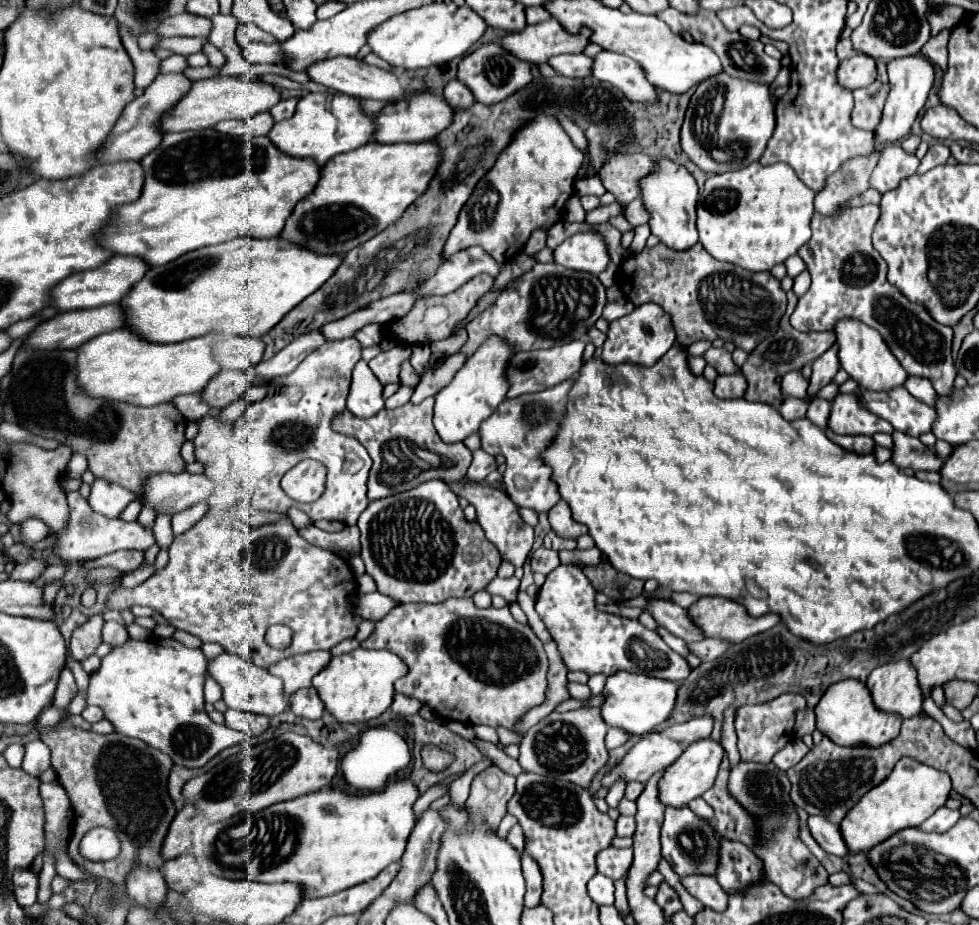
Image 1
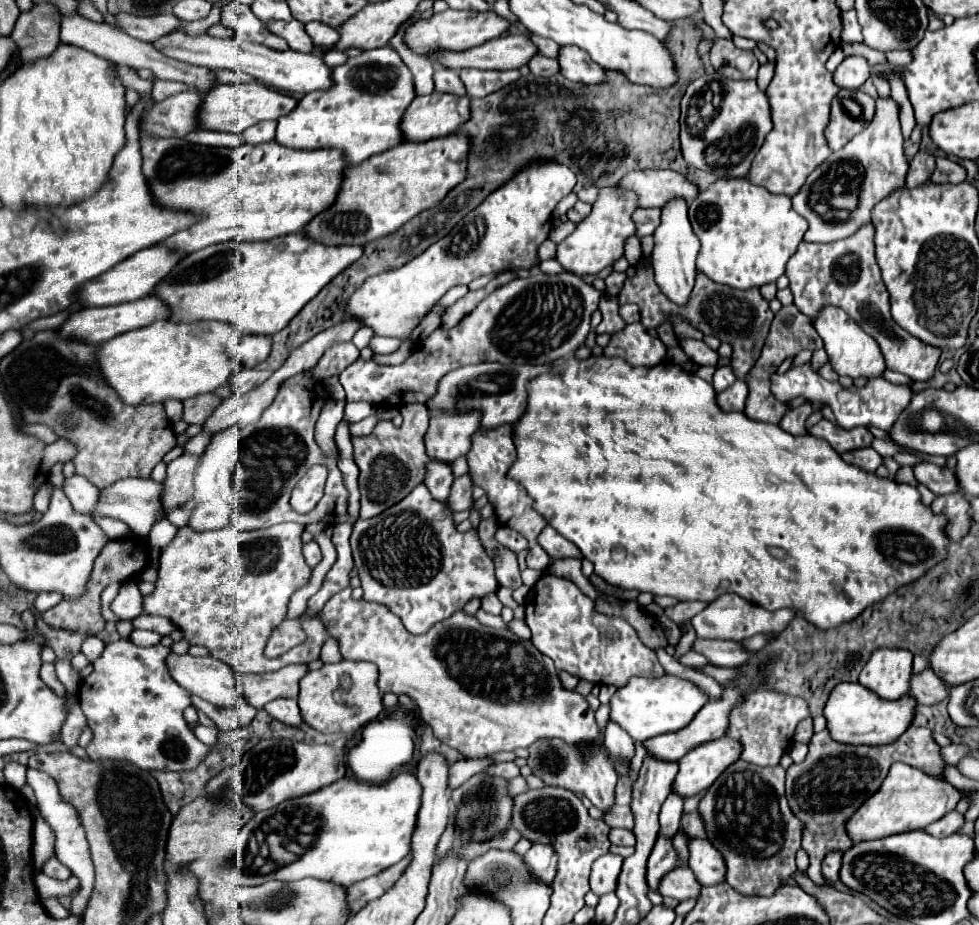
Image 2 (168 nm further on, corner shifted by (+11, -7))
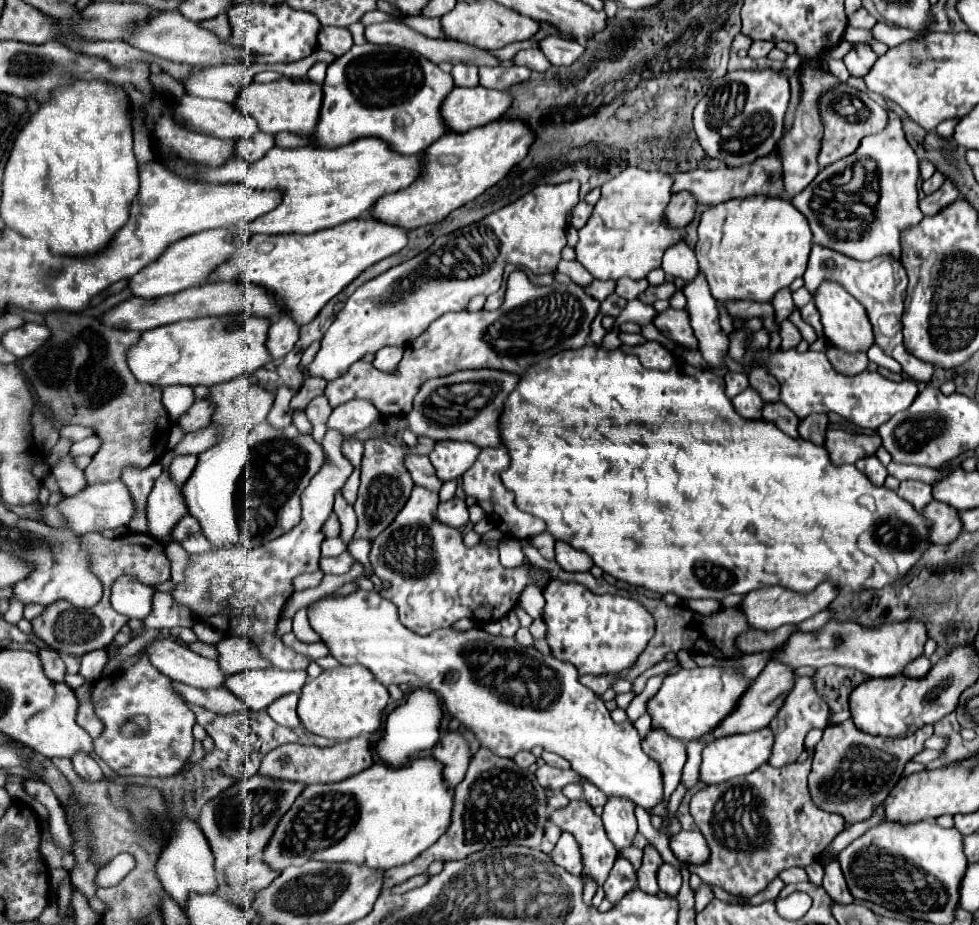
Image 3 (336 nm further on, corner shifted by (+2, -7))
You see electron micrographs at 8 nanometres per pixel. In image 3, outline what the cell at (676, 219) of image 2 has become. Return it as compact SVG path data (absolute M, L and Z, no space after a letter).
M702 271L692 281L682 287L686 295L686 311L690 315L690 325L700 343L700 353L710 365L722 367L722 359L728 353L728 335L718 325L718 307L712 297L706 277Z

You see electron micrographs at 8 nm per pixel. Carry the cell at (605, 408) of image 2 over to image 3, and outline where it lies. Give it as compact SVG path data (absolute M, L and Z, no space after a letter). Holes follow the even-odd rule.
M588 343L576 351L562 351L560 355L554 355L552 359L538 363L536 367L532 367L532 371L526 371L520 377L516 391L512 391L512 395L506 399L500 429L502 443L510 451L510 467L502 471L502 481L510 491L514 491L516 505L530 515L540 517L546 523L548 533L554 535L554 539L566 541L574 549L586 551L592 557L594 565L598 565L602 571L630 585L640 585L662 595L676 593L682 599L722 601L728 595L746 595L748 591L770 585L782 585L784 589L792 589L796 593L806 595L814 591L824 579L828 579L838 591L862 593L866 589L882 589L896 581L882 569L882 565L876 563L876 559L872 559L860 549L858 537L864 531L870 531L872 541L880 549L894 553L898 577L904 577L930 547L928 537L932 525L908 501L900 499L892 489L884 485L874 485L868 479L868 475L858 471L854 465L834 465L824 445L814 445L800 437L792 439L784 435L778 427L772 427L772 423L762 419L744 419L734 411L730 399L726 397L722 377L716 377L710 369L698 369L684 361L674 363L670 371L650 371L640 365L636 355L626 355L620 349L608 351L604 347ZM864 497L870 497L872 505L862 503ZM774 529L778 529L776 541L772 539Z

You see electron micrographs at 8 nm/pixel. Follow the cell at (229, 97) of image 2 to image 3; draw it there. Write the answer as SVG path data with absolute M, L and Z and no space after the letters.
M282 77L272 83L248 83L236 101L236 107L252 115L258 123L258 129L264 133L280 133L280 131L292 131L292 133L308 133L316 125L318 113L322 103L322 87L312 81L292 81L288 77Z

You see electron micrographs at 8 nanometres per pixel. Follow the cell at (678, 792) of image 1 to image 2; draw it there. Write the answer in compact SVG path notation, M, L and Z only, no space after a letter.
M719 737L689 751L679 761L679 773L673 783L673 791L683 799L707 791L713 781L739 759L741 743L731 737Z

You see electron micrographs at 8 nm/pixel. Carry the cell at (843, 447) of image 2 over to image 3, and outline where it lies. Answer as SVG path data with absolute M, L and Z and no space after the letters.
M830 429L826 433L826 449L830 453L832 463L856 463L856 459L864 459L864 455L876 453L880 447L878 435L852 435L842 429Z

